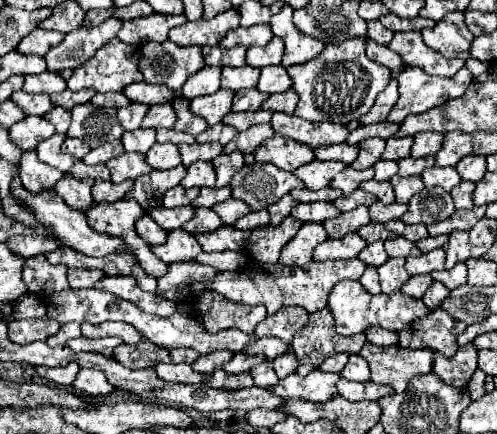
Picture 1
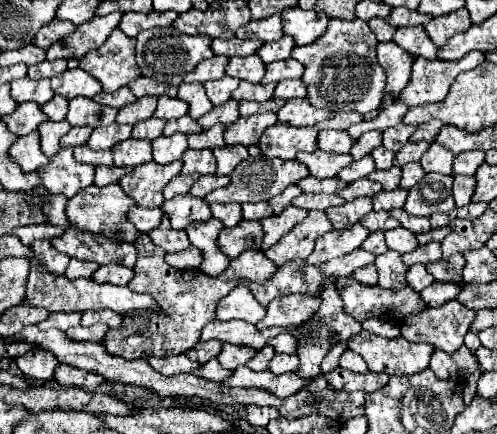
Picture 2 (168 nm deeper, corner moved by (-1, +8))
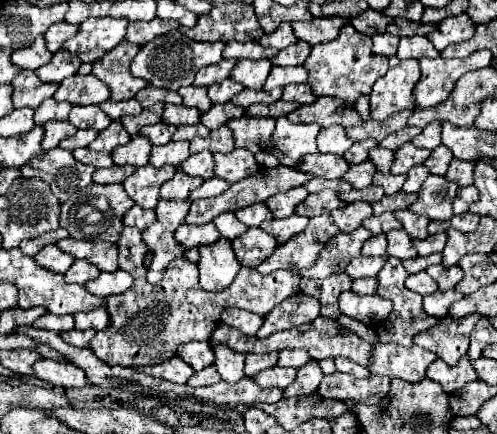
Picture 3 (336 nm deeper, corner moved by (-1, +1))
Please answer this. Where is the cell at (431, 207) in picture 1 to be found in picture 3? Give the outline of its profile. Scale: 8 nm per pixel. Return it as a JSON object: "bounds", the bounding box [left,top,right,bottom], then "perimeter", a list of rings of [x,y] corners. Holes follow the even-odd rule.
{"bounds":[410,175,458,221],"perimeter":[[[430,175],[422,183],[422,187],[418,191],[418,199],[416,199],[416,203],[410,205],[410,211],[416,215],[434,219],[434,221],[448,221],[454,215],[452,201],[454,201],[456,189],[458,189],[456,183],[452,183],[444,177],[438,177],[438,175]]]}

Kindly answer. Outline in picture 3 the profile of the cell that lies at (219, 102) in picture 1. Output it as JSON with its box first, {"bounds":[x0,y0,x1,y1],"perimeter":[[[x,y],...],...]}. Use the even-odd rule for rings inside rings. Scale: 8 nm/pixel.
{"bounds":[208,79,244,105],"perimeter":[[[224,79],[222,83],[216,83],[216,85],[210,85],[208,87],[208,97],[212,99],[214,105],[220,105],[220,103],[226,103],[230,101],[236,93],[240,93],[244,89],[244,85],[232,81],[232,79]]]}

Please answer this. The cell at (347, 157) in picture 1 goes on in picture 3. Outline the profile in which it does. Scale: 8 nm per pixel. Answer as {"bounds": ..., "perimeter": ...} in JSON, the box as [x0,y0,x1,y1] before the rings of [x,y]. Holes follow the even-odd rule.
{"bounds":[318,127,352,155],"perimeter":[[[328,127],[318,133],[318,149],[320,153],[334,153],[344,155],[348,147],[352,145],[352,139],[346,135],[344,127]]]}

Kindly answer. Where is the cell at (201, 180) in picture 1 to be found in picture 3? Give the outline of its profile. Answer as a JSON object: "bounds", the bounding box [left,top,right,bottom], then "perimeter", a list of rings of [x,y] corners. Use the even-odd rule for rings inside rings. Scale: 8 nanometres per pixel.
{"bounds":[180,151,214,179],"perimeter":[[[202,151],[202,153],[196,153],[196,155],[190,155],[182,165],[180,169],[190,175],[190,177],[202,177],[202,179],[210,179],[214,177],[214,159],[212,159],[212,153],[210,151]]]}

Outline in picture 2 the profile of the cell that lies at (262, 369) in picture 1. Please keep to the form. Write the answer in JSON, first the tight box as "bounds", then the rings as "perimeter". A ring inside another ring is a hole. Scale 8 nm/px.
{"bounds":[248,344,274,370],"perimeter":[[[268,344],[262,348],[262,350],[258,350],[256,352],[256,356],[248,362],[248,368],[250,370],[266,370],[268,368],[268,364],[270,364],[270,360],[274,358],[274,348],[270,348]]]}

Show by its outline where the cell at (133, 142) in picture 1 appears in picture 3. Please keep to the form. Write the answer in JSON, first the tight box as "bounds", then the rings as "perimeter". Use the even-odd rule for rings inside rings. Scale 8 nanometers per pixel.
{"bounds":[140,123,176,145],"perimeter":[[[154,123],[154,125],[146,125],[142,127],[140,135],[148,137],[154,145],[164,145],[170,141],[170,135],[176,131],[174,125],[166,125],[166,123]]]}

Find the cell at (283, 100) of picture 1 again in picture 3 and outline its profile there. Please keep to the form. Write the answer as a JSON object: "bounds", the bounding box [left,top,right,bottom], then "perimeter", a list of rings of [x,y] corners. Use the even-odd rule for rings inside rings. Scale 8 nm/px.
{"bounds":[282,83,314,105],"perimeter":[[[306,83],[286,85],[282,99],[284,101],[294,101],[298,105],[306,105],[306,103],[312,103],[314,101],[314,93],[310,91],[310,85],[306,85]]]}

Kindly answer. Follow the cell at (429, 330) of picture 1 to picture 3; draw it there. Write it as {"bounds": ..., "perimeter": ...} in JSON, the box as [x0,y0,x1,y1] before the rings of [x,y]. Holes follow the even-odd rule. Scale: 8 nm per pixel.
{"bounds":[414,315,480,365],"perimeter":[[[466,315],[462,319],[444,317],[438,325],[430,327],[428,331],[422,331],[414,335],[414,345],[424,347],[428,351],[434,351],[440,359],[444,359],[448,365],[456,365],[462,355],[468,353],[468,337],[474,325],[480,321],[480,315]]]}

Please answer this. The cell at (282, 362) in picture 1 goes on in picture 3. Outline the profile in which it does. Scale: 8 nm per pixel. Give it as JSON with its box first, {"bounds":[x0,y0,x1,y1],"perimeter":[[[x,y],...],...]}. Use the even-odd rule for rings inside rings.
{"bounds":[256,367,296,389],"perimeter":[[[270,367],[266,371],[260,371],[260,375],[256,375],[256,383],[266,389],[266,387],[280,387],[286,389],[296,377],[296,369],[294,367]]]}

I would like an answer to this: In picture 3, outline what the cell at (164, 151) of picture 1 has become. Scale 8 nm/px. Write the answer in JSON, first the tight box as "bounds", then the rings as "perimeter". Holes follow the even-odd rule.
{"bounds":[150,141,190,167],"perimeter":[[[170,141],[166,145],[158,145],[158,147],[152,147],[152,153],[150,153],[150,163],[154,167],[164,167],[164,165],[174,165],[174,167],[180,167],[180,163],[184,159],[190,157],[190,151],[188,151],[188,141]]]}

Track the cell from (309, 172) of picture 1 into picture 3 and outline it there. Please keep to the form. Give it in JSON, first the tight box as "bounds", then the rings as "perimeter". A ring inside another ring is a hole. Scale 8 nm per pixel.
{"bounds":[298,153,348,179],"perimeter":[[[314,153],[314,155],[304,155],[302,163],[298,163],[298,169],[304,173],[312,173],[314,177],[320,179],[342,179],[342,175],[348,169],[348,163],[344,157],[338,155]]]}

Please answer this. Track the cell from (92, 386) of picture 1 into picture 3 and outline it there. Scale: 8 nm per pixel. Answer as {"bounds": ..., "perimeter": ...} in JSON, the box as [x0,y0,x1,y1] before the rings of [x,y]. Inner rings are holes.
{"bounds":[34,359,88,389],"perimeter":[[[42,359],[34,365],[36,377],[48,381],[50,385],[56,387],[64,387],[64,389],[82,389],[88,385],[88,379],[84,375],[84,371],[76,365],[62,365],[58,361],[52,359]]]}

